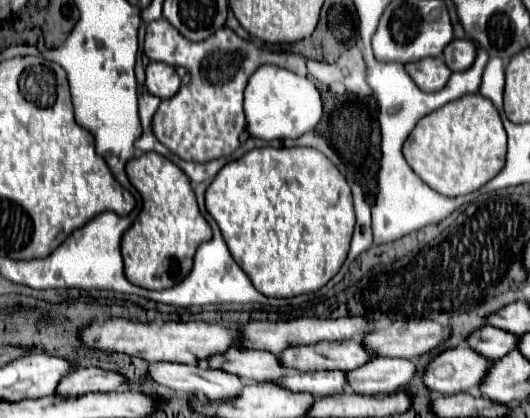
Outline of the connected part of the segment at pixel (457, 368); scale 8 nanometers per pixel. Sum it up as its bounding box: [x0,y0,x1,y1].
[423,346,489,394]

